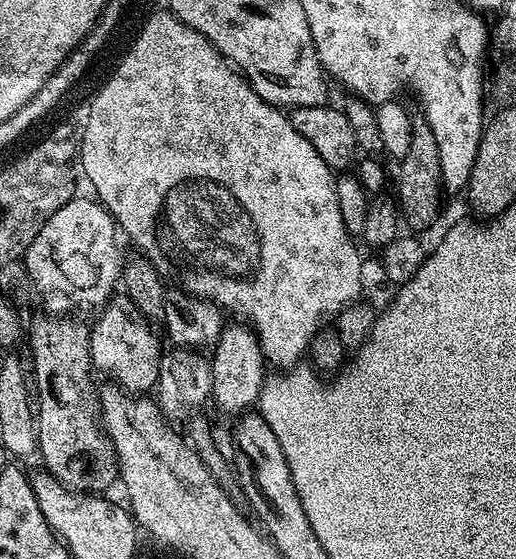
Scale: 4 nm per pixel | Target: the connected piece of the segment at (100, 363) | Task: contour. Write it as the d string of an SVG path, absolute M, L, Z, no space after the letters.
M117 295L100 310L101 318L92 322L89 330L89 360L92 368L110 377L110 382L116 383L130 395L145 395L156 386L160 374L160 361L163 354L161 341L153 334L154 326L148 317L138 311L133 300L127 295Z

